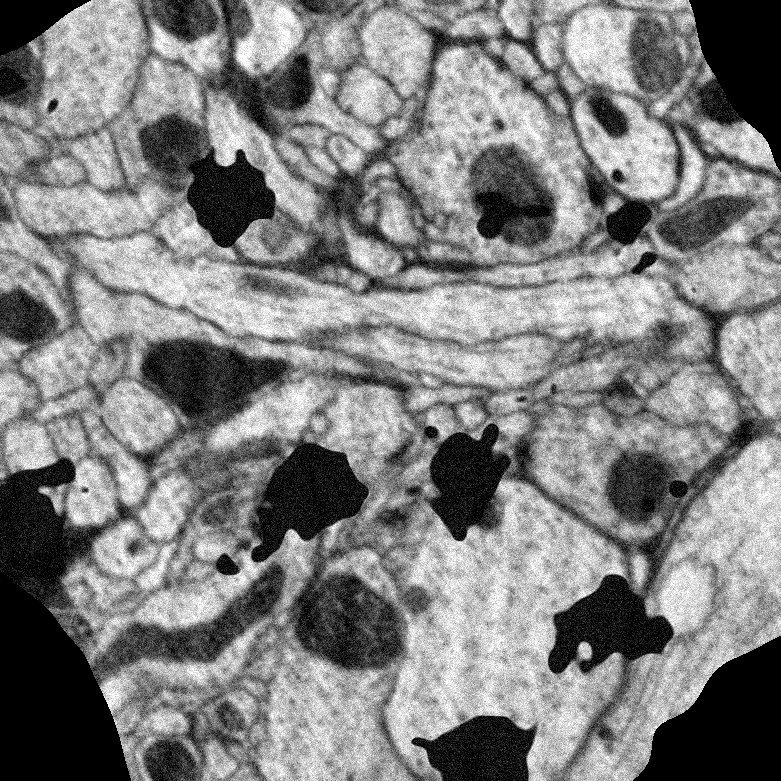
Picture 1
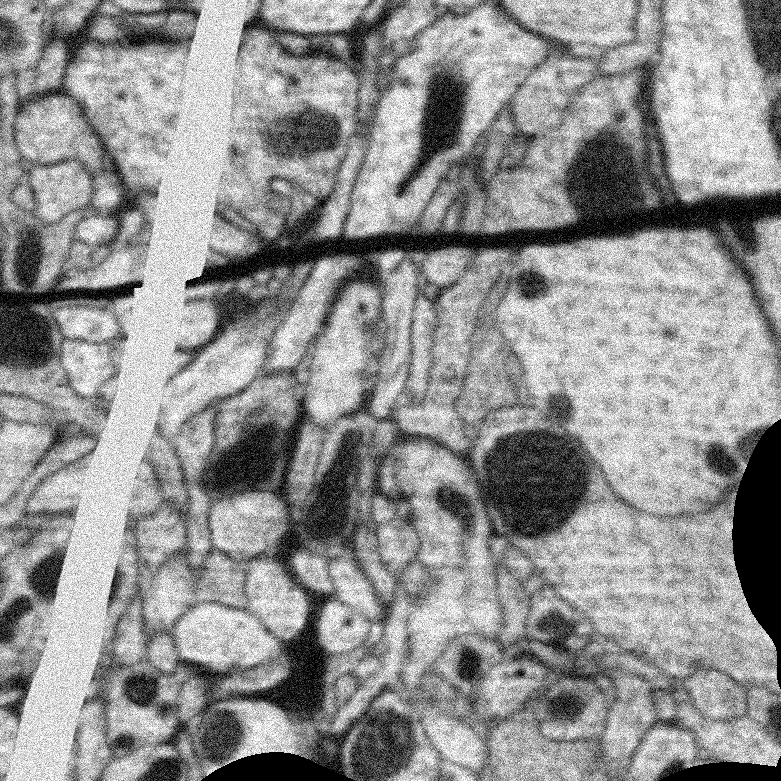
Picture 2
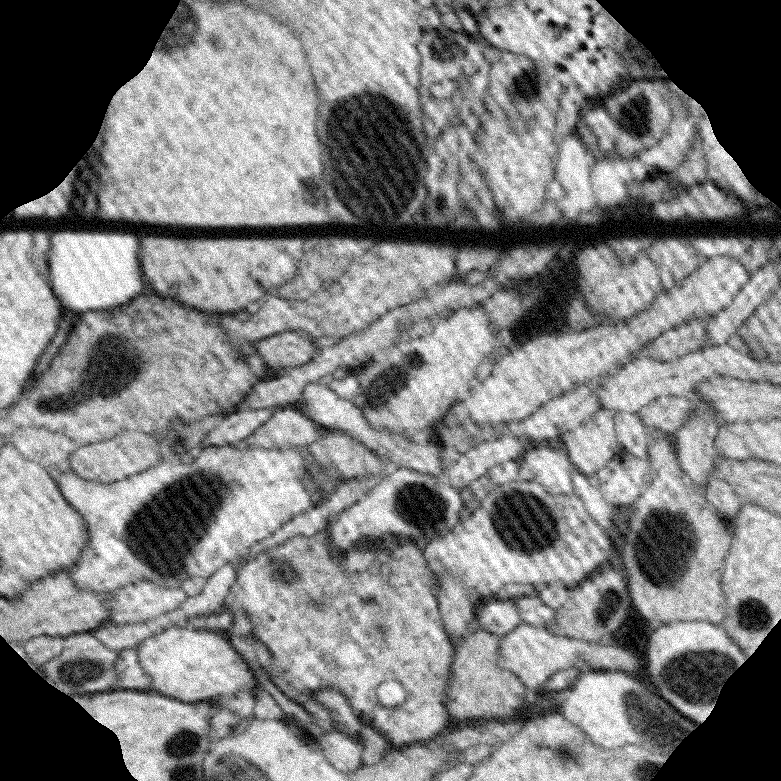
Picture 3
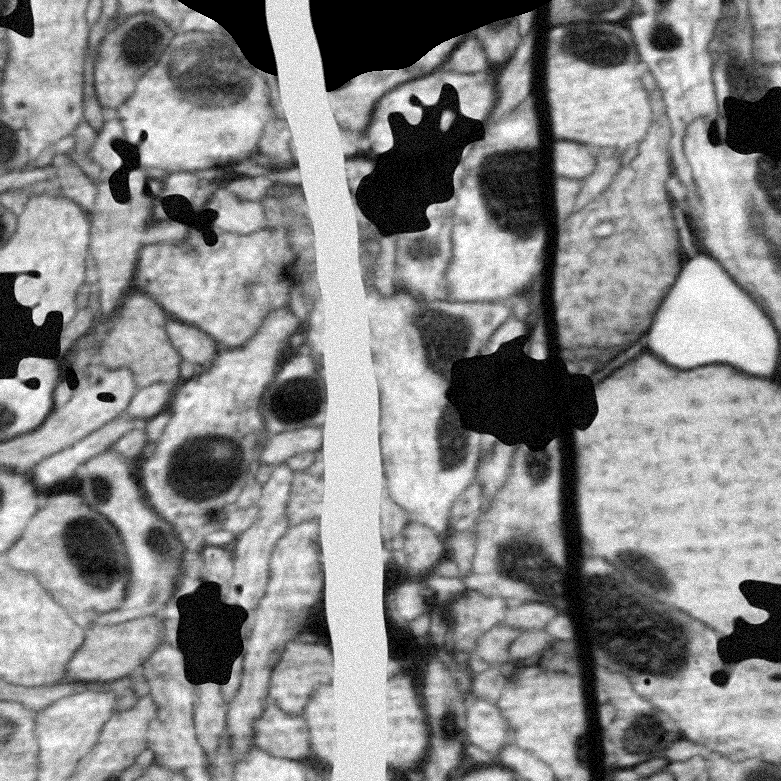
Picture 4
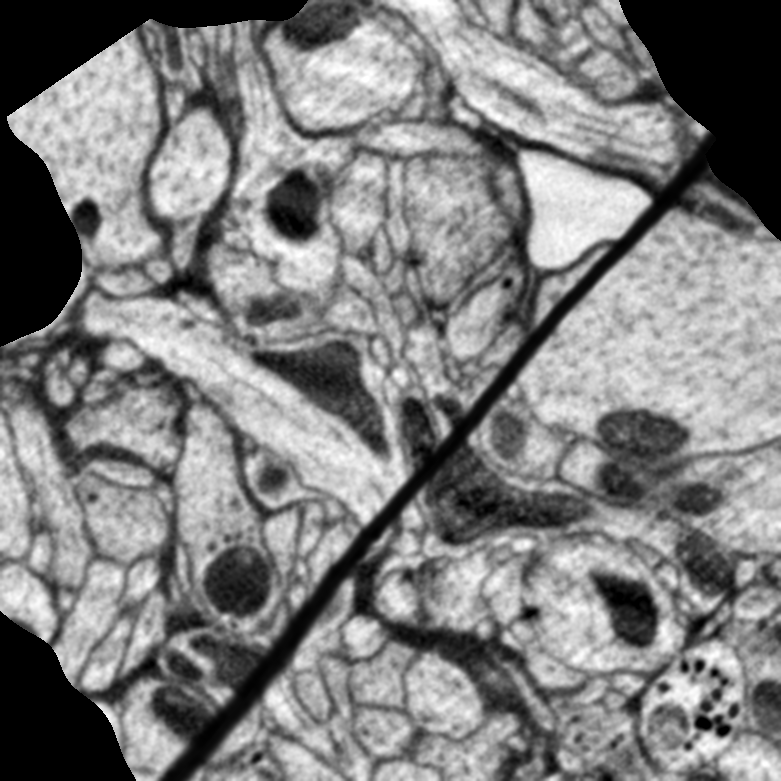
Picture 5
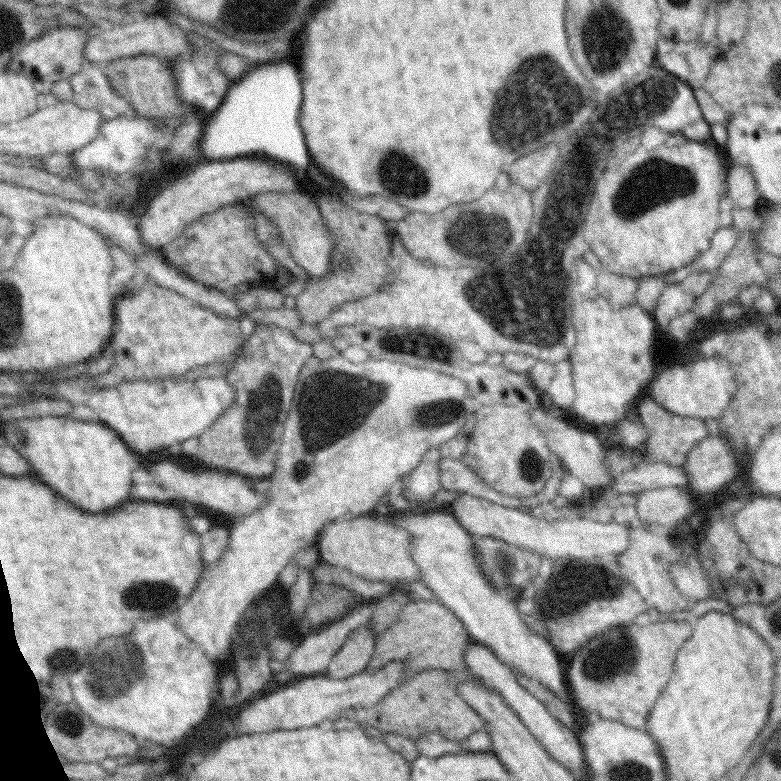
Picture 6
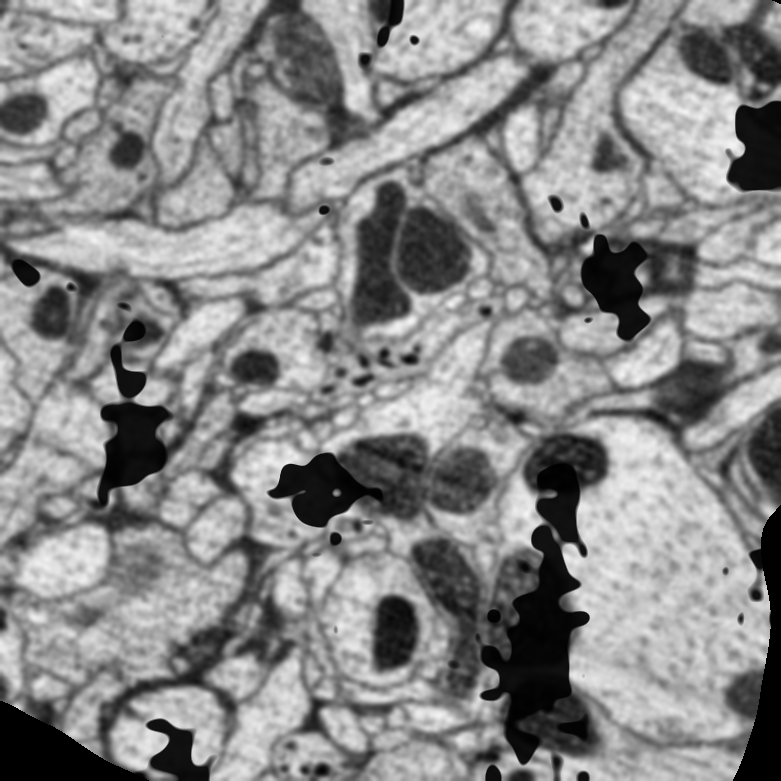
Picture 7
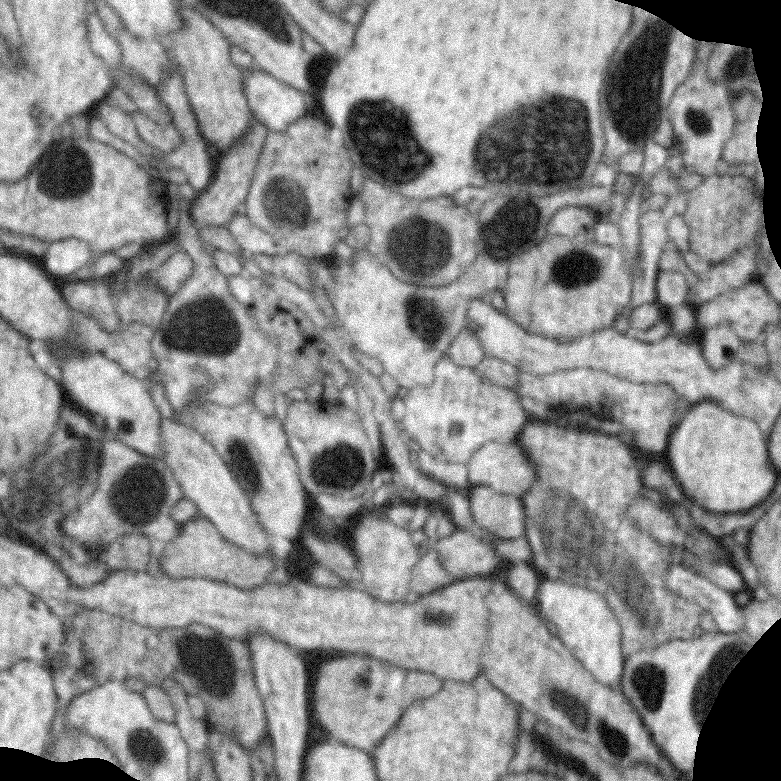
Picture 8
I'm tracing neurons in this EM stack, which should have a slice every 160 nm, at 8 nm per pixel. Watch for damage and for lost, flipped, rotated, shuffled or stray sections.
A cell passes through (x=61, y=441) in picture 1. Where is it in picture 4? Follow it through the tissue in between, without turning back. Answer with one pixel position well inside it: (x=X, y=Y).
(x=283, y=735)

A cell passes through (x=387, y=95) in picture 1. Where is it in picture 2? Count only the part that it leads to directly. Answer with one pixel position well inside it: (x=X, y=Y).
(x=66, y=186)

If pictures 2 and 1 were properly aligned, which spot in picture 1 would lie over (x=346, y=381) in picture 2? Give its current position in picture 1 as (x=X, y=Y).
(x=308, y=409)

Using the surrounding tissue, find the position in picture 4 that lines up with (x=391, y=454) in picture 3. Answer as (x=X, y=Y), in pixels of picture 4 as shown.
(x=401, y=406)

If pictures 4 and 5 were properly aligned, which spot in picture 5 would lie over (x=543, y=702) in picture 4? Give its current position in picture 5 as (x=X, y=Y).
(x=574, y=617)

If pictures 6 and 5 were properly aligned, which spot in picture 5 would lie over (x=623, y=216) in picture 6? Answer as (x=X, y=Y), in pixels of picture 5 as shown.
(x=576, y=569)

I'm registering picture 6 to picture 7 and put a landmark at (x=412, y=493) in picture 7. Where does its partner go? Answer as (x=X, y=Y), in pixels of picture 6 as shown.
(x=524, y=266)

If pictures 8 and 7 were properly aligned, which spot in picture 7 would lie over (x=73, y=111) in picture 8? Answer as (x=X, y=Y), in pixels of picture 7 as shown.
(x=667, y=174)

